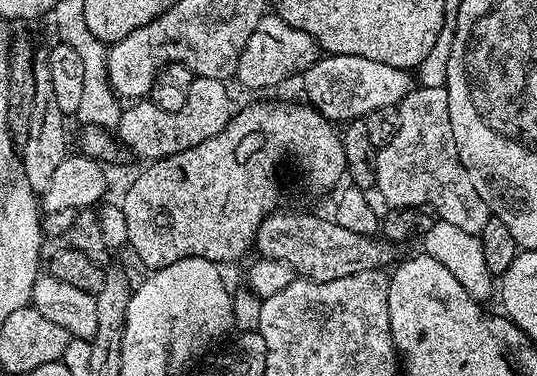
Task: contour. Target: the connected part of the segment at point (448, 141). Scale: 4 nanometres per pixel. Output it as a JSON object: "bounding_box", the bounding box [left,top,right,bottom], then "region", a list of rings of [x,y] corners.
{"bounding_box":[376,86,490,235],"region":[[[413,86],[412,92],[398,104],[398,110],[400,112],[398,133],[394,133],[394,141],[390,141],[390,145],[381,147],[376,152],[376,188],[382,193],[382,197],[386,197],[389,208],[433,207],[437,211],[435,214],[450,221],[450,225],[458,225],[458,229],[466,229],[466,233],[479,235],[482,229],[486,229],[490,212],[486,201],[478,197],[478,189],[474,189],[470,173],[458,157],[454,129],[450,129],[450,101],[447,87]]]}

